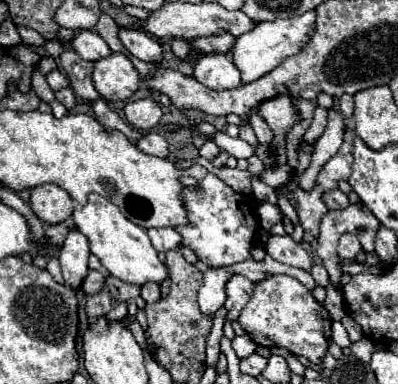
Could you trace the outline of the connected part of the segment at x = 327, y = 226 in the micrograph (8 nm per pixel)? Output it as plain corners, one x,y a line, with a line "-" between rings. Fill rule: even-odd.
347,206
345,210
331,210
323,216
321,222
321,234
317,238
317,254
323,260
323,266
327,268
329,282
341,292
341,264
337,256
337,242
341,234
351,232
359,236
361,244
365,244
365,250
371,250
375,244
375,234
379,228
379,220
365,208
359,206

